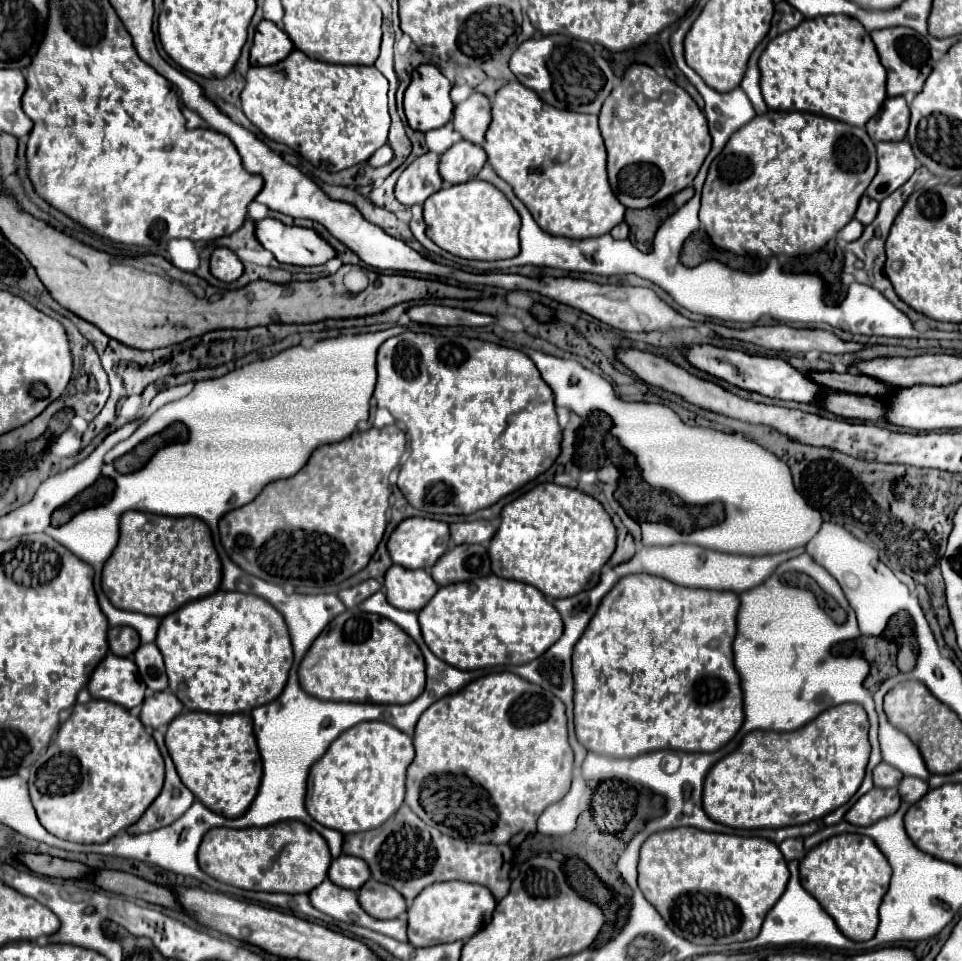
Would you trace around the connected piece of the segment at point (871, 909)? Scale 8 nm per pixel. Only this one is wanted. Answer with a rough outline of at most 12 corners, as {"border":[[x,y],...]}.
{"border":[[866,835],[800,861],[804,889],[852,941],[876,935],[890,863]]}

